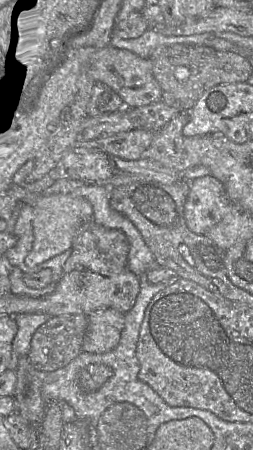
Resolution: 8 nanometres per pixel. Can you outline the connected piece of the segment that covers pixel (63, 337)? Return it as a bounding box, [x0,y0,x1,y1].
[28,315,87,372]

